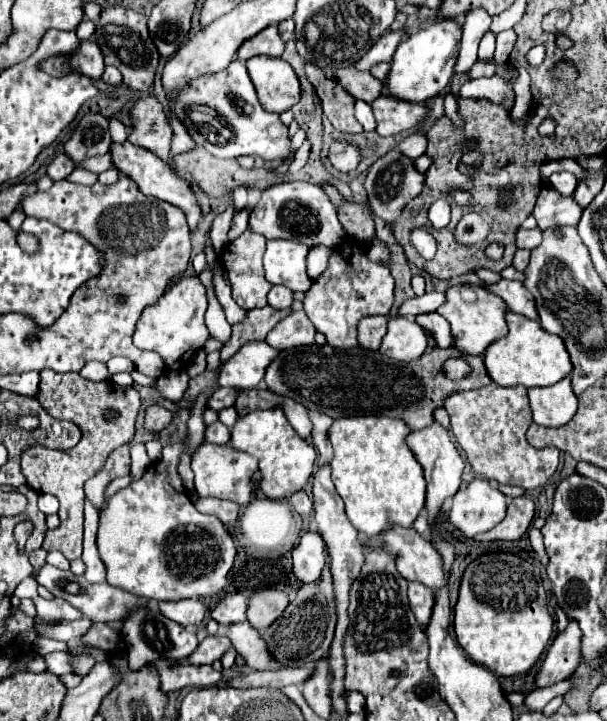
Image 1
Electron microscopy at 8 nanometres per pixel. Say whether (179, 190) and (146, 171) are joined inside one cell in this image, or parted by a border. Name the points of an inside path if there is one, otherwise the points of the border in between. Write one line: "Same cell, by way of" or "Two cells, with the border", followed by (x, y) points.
Same cell, by way of (162, 181)

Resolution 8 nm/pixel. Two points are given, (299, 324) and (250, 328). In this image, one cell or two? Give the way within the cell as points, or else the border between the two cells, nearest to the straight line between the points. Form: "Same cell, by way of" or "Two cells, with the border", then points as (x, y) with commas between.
Two cells, with the border (265, 340), (269, 331), (281, 319), (284, 319), (292, 312)

